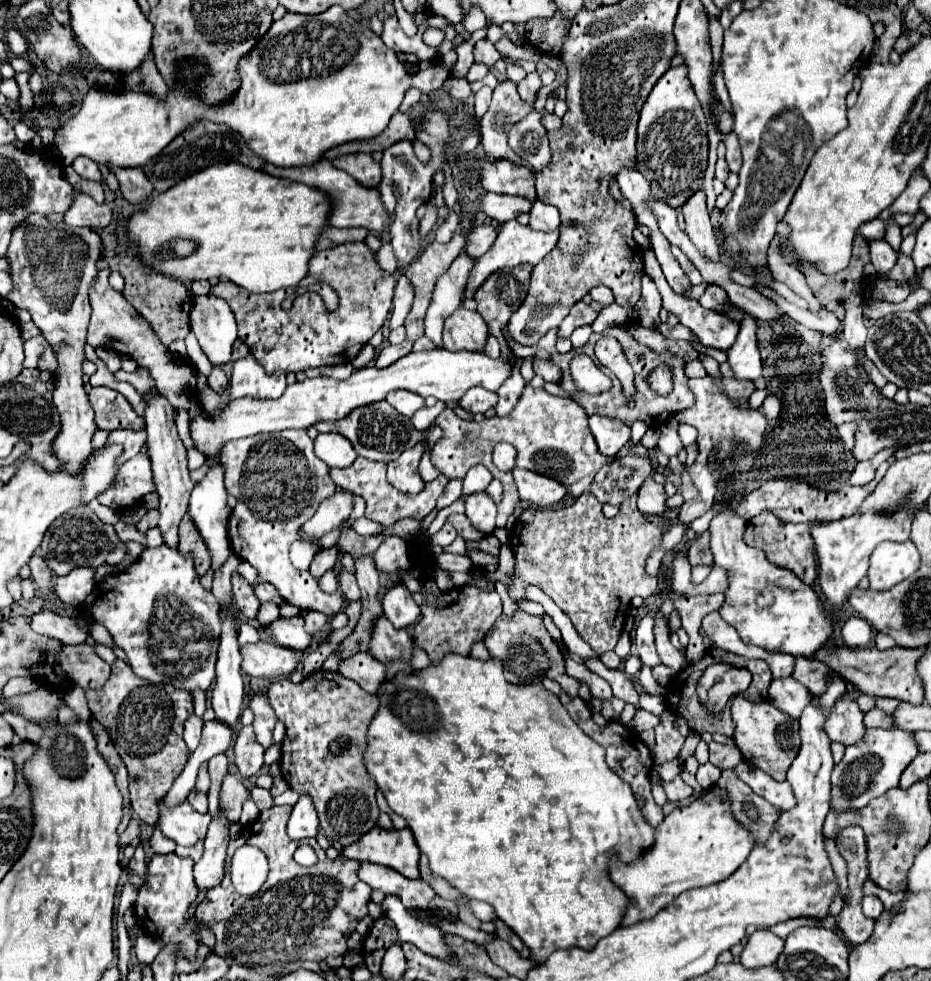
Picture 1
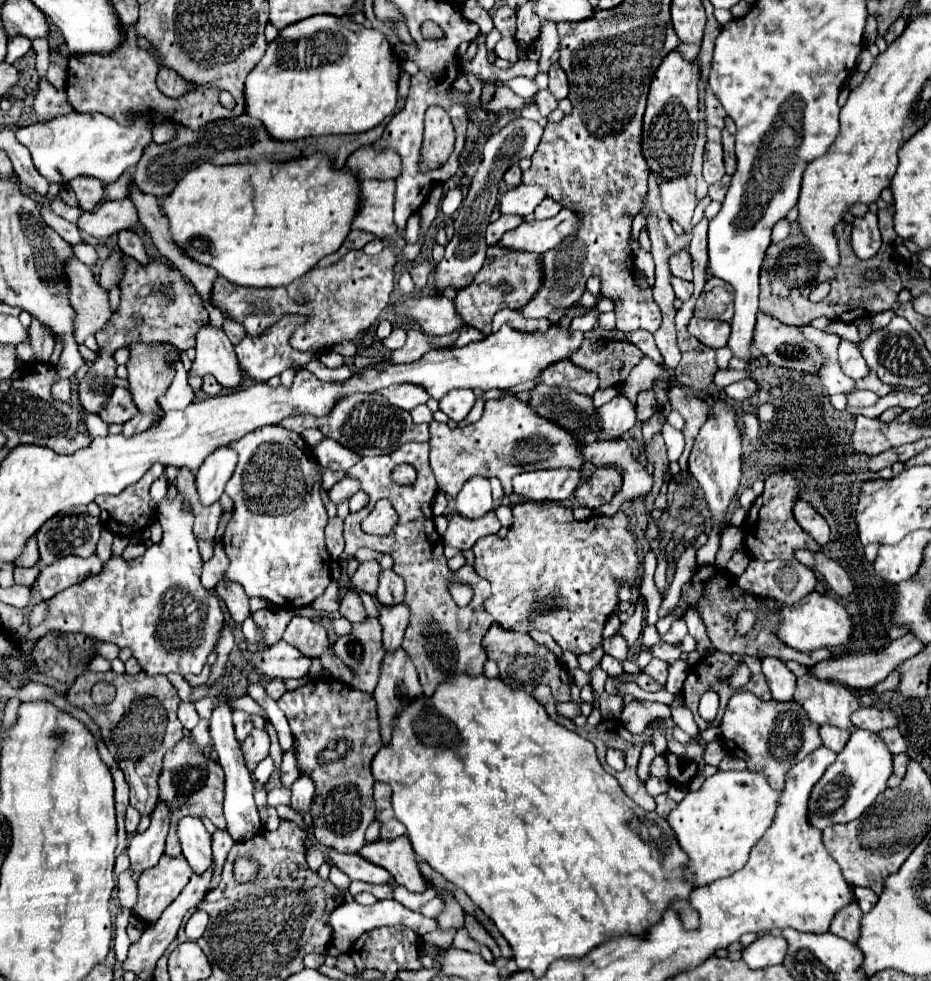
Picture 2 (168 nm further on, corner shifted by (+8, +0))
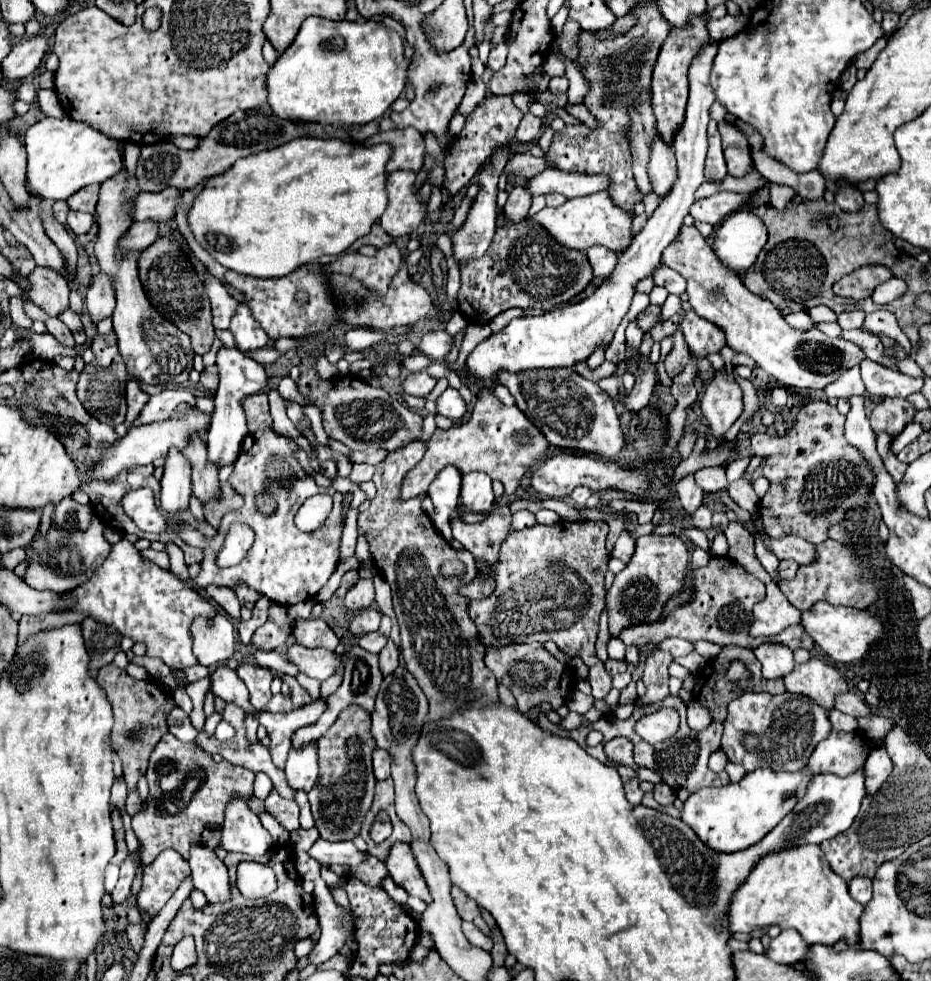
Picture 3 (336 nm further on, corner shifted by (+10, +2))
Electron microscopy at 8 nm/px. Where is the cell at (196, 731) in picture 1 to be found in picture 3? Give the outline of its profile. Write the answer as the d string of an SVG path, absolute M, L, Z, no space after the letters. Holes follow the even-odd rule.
M177 687L175 691L173 691L173 699L175 699L175 703L177 703L177 707L179 709L183 709L187 715L193 711L193 703L191 703L191 699L189 699L189 695L185 693L185 689L181 689L181 687Z

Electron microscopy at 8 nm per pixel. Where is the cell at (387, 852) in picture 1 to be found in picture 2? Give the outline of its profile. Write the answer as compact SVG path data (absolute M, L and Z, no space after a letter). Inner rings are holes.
M397 837L393 841L375 841L363 845L359 851L361 857L369 859L371 863L387 869L391 877L399 883L405 885L413 893L423 893L427 891L427 881L423 879L417 863L415 863L415 853L409 843L409 839Z

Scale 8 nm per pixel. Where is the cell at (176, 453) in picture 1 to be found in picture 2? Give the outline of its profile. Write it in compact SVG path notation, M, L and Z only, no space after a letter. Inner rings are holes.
M137 341L137 343L129 343L127 349L129 349L129 361L125 367L129 371L129 391L135 399L135 405L141 413L155 413L155 411L159 411L157 397L169 389L169 385L173 383L173 377L175 377L173 361L169 361L169 357L167 357L169 351L175 347L171 343Z

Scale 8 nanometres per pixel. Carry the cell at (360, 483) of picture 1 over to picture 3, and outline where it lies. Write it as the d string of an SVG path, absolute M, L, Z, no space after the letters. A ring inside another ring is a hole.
M421 439L411 441L405 447L391 451L385 461L375 465L373 483L377 495L371 503L369 515L359 515L357 533L365 535L377 569L393 589L393 605L401 635L401 657L429 701L429 719L437 721L451 711L481 707L499 699L497 679L483 663L485 647L481 645L477 625L467 613L471 599L459 593L463 585L477 577L475 559L465 549L453 549L441 533L437 533L429 515L421 507L425 495L407 501L401 499L401 481L407 471L423 459L425 449L427 445ZM453 559L465 563L467 571L463 579L443 579L439 575L439 565Z

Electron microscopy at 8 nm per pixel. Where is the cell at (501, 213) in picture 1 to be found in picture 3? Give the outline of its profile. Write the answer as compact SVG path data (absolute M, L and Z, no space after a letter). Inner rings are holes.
M545 169L543 173L531 177L525 183L525 189L531 193L531 197L539 197L539 195L547 195L547 193L561 193L567 199L571 199L571 197L605 191L607 185L609 185L607 177L561 173L559 169Z

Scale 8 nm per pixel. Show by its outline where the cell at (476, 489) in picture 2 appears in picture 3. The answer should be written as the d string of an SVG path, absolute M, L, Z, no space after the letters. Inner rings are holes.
M467 473L461 479L461 507L473 513L487 513L493 509L491 477L487 473Z

